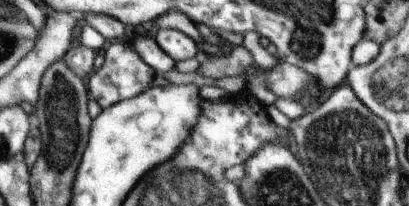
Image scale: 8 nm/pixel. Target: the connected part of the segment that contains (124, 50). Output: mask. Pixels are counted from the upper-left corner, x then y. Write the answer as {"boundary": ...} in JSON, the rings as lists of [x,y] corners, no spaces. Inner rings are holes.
{"boundary":[[[113,41],[103,50],[105,61],[103,66],[88,78],[90,98],[95,100],[105,110],[116,102],[130,99],[151,86],[155,76],[154,70],[147,66],[132,49],[131,44]]]}

